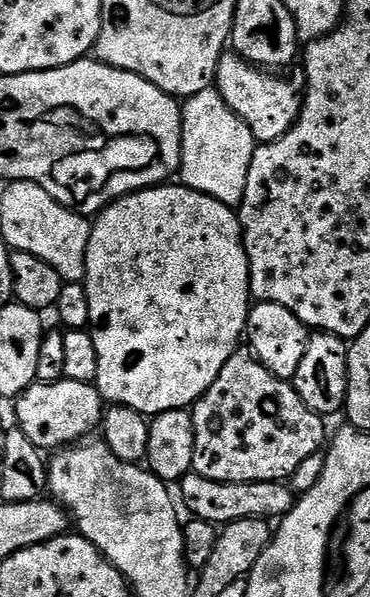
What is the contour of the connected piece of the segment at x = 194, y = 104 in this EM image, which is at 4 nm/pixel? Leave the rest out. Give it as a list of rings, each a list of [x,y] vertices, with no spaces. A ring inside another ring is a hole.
[[[214,87],[185,98],[181,106],[181,184],[225,205],[241,206],[248,187],[248,167],[252,167],[252,155],[256,148],[252,131],[248,131],[248,123],[226,108],[224,99]]]

